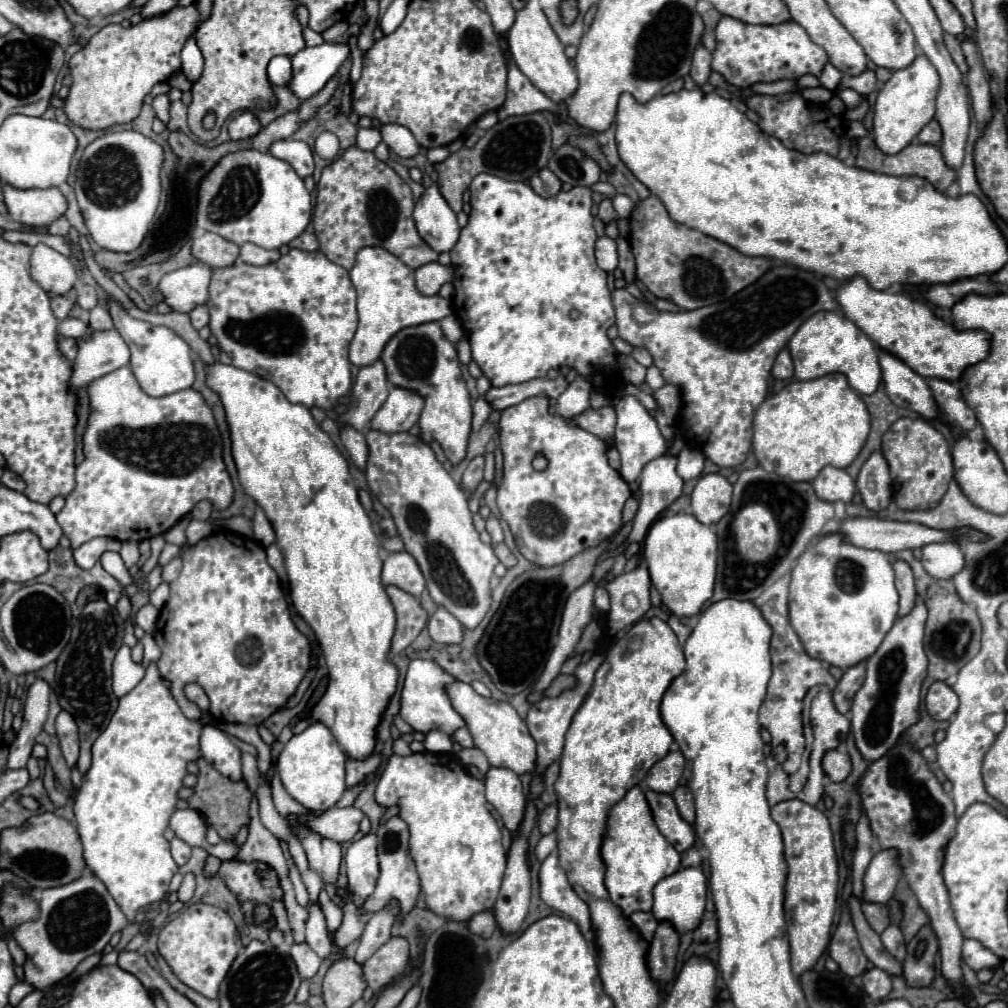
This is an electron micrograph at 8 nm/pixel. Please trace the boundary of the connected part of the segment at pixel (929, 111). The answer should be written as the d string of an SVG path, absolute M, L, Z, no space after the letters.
M917 55L909 67L899 69L891 75L891 79L883 85L883 89L877 95L873 117L873 137L883 153L895 155L901 149L905 149L917 137L917 133L933 119L937 91L939 75L925 55Z

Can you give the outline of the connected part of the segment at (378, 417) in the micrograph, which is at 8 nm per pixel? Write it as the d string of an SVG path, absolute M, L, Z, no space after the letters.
M391 387L391 393L385 405L375 413L369 427L383 433L409 431L419 421L423 405L425 405L425 399L417 395L417 391Z

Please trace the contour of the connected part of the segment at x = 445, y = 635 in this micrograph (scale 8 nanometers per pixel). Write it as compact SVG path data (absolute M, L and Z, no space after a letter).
M439 607L433 613L427 629L429 629L431 639L437 643L461 643L463 639L461 623L449 611L445 611L445 607Z

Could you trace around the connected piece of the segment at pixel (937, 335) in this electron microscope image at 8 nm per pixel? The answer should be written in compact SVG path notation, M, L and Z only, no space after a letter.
M863 277L843 281L835 299L843 313L869 335L883 351L901 359L907 367L927 379L955 381L969 367L979 363L989 353L989 335L983 331L957 331L951 323L939 319L931 305L915 301L903 291L877 291Z

